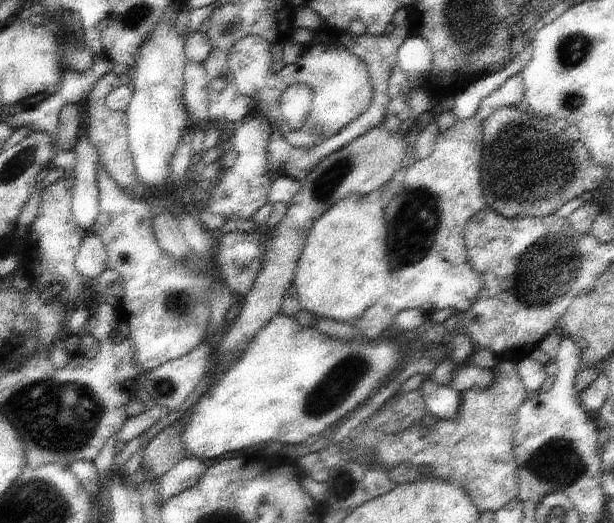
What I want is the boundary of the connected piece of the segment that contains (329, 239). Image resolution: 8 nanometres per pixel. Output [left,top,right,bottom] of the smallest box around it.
[292,189,392,323]

